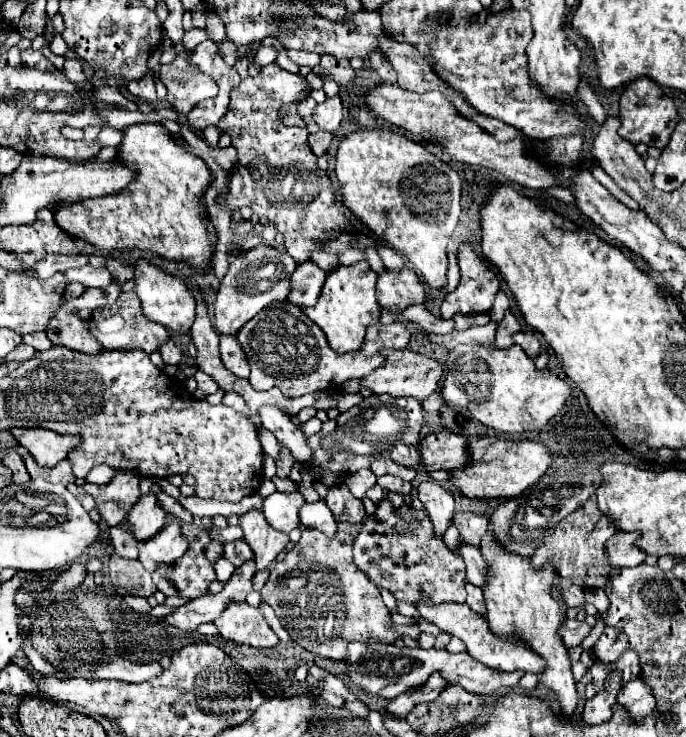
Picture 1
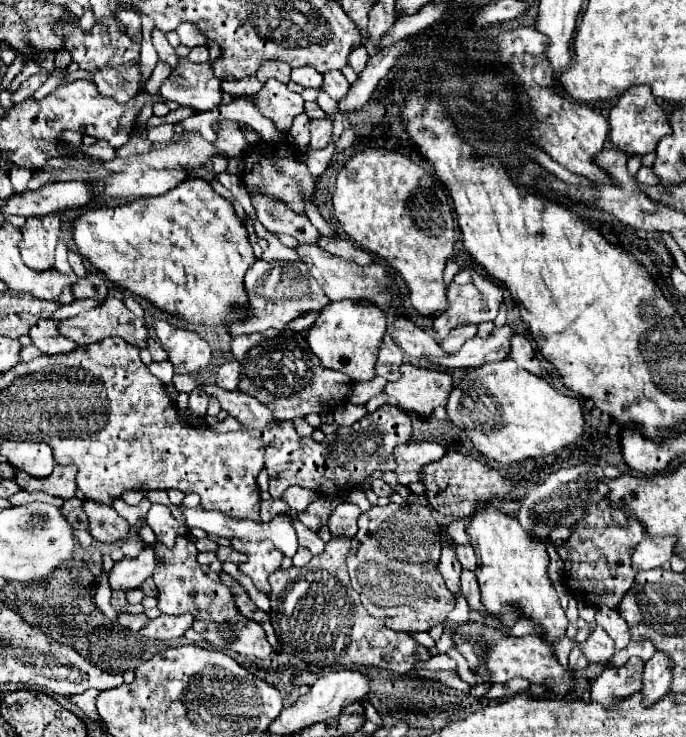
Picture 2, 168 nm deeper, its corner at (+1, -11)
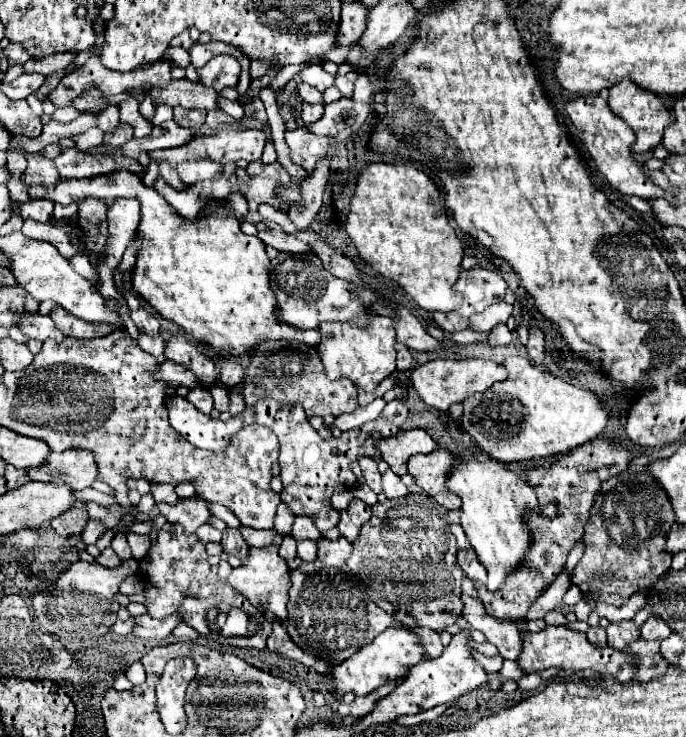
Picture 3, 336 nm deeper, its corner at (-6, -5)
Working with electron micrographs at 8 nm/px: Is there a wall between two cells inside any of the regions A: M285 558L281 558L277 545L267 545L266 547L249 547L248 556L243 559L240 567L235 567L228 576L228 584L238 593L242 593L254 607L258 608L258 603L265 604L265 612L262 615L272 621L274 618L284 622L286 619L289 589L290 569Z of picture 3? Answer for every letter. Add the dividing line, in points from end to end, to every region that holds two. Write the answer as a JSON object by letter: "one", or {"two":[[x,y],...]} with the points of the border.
{"A":"one"}

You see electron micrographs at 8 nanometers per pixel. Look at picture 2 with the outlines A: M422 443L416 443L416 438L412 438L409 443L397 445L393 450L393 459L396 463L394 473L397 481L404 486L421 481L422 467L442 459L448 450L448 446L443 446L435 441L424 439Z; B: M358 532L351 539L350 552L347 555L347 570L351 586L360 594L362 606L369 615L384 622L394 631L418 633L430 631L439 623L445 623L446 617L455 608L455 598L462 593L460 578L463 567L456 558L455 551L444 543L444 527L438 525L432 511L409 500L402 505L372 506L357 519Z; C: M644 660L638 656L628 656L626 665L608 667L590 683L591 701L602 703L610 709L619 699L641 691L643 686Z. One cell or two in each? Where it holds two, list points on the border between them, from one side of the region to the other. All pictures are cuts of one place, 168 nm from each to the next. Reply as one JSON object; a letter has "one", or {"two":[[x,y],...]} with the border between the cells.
{"A":"one","B":{"two":[[444,543],[440,550],[436,568],[444,581],[445,587],[455,597]]},"C":"one"}

